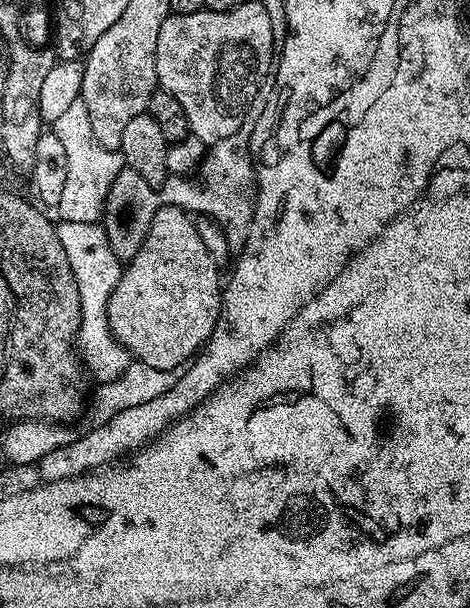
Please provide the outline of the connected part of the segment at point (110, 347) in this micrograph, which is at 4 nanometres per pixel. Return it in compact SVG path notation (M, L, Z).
M62 222L56 225L57 237L62 243L67 264L71 268L76 290L79 294L79 306L82 311L81 325L77 330L75 344L79 346L82 365L87 366L96 383L119 381L122 374L133 361L133 357L109 331L109 319L106 316L106 303L114 286L121 277L122 263L119 262L100 223Z

